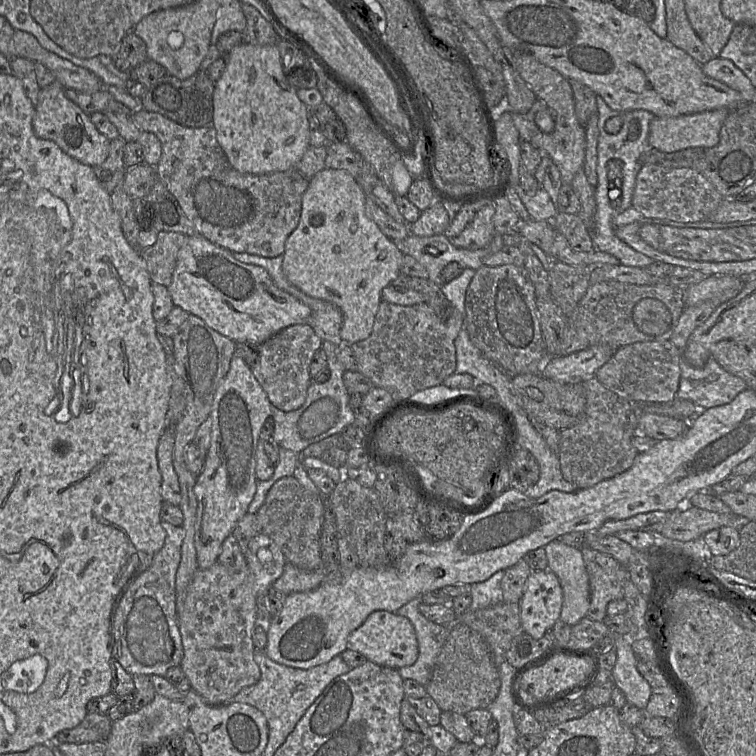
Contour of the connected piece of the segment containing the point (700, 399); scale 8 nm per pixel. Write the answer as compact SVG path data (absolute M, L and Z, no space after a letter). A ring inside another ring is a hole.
M681 354L680 369L681 377L676 398L690 400L701 410L728 404L747 388L747 384L742 378L724 370L712 356L703 367L694 367Z

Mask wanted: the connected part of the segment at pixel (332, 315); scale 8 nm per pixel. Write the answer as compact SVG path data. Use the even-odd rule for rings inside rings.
M306 294L302 296L301 302L311 309L311 316L306 324L312 327L322 341L330 341L336 345L343 342L340 338L343 315L337 306Z

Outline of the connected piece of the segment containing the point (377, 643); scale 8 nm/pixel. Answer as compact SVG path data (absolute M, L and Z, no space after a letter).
M377 610L348 638L347 649L361 653L366 660L380 666L400 669L412 665L418 657L418 644L411 622L395 612Z

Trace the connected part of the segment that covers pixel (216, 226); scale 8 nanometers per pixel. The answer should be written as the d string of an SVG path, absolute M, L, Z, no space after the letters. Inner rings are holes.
M140 109L133 113L133 120L141 131L157 136L162 154L155 166L159 180L174 196L196 235L230 252L248 253L266 258L284 254L288 236L298 226L302 197L309 186L309 179L297 170L271 172L261 175L244 174L235 170L227 160L216 139L213 126L188 128L156 112Z

